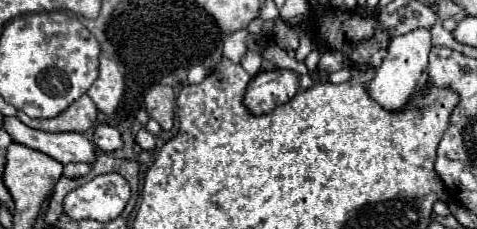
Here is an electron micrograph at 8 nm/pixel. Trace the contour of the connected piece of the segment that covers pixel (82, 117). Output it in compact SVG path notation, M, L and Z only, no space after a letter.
M81 95L75 103L71 103L71 107L67 107L67 111L63 111L57 117L51 117L51 119L31 119L23 111L17 111L17 117L25 125L29 125L33 129L39 129L39 131L49 131L49 133L79 131L79 133L85 133L89 127L95 125L97 107L95 107L95 103L87 95Z

